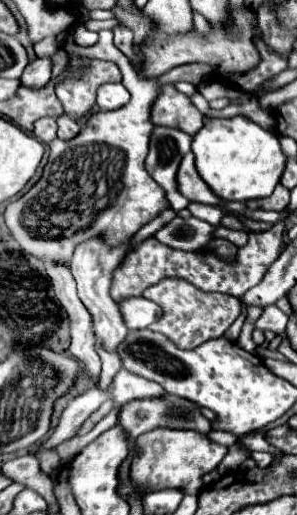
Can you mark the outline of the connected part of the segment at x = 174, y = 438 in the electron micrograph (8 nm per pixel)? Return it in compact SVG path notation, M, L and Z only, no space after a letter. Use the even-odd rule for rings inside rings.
M148 431L148 435L140 435L140 439L134 443L130 479L140 487L148 487L150 491L180 487L190 495L198 495L204 489L202 475L216 469L226 453L228 447L214 443L208 439L208 435L196 431Z

